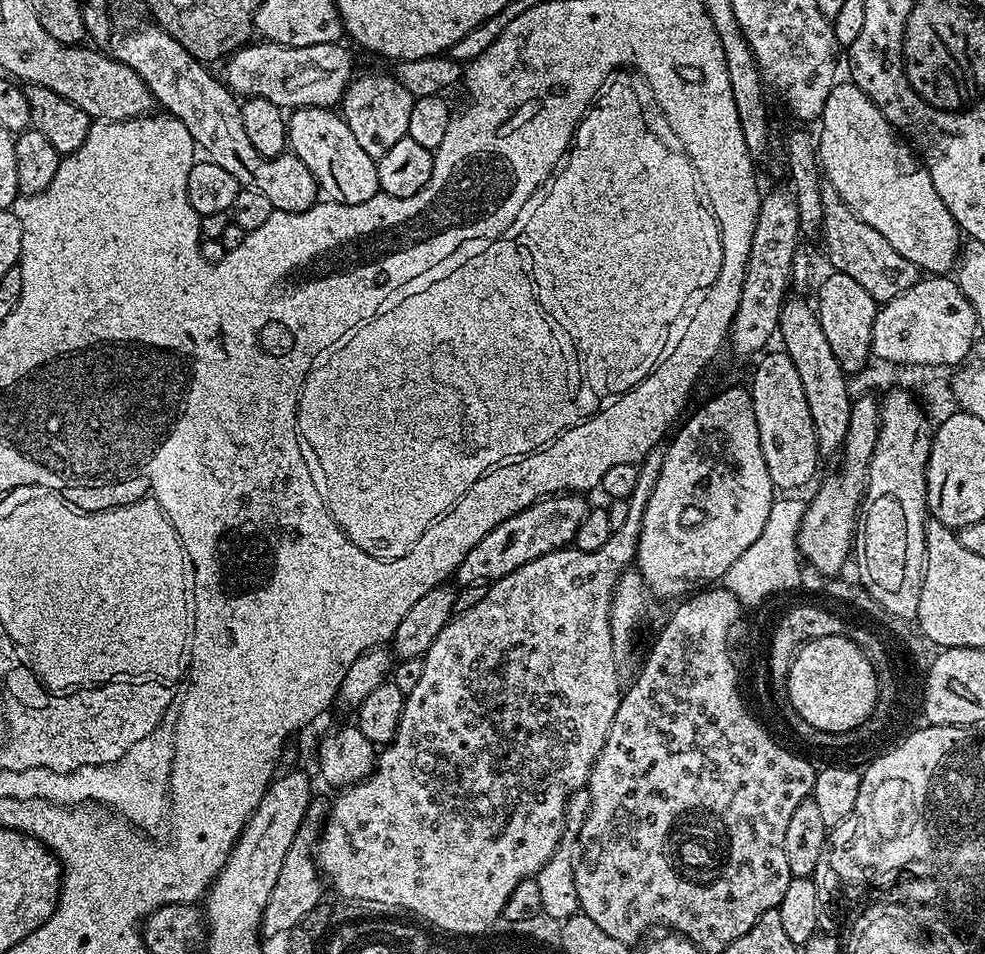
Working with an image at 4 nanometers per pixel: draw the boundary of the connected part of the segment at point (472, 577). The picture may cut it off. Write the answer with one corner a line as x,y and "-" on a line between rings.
557,494
545,496
526,510
514,514
514,518
506,518
458,566
454,574
457,585
463,586
484,581
500,580
506,574
514,574
518,566
526,566
526,562
534,562
534,558
542,558
542,554
550,554
559,548
567,548
576,539
578,526
582,526
582,518
586,518
590,507
589,501
583,500
580,494

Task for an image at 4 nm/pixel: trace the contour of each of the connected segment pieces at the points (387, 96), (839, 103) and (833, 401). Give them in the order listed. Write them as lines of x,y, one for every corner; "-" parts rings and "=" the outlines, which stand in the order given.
357,75
348,83
348,89
344,92
342,115
354,133
358,146
362,146
366,154
379,158
386,154
386,150
390,150
390,146
394,146
394,142
398,142
398,138
408,135
413,101
410,90
406,90
406,86
402,86
395,75
=
851,82
833,84
826,98
824,113
821,114
818,127
818,159
823,179
842,198
842,202
866,226
874,226
902,258
914,262
916,267
928,274
944,274
957,263
958,253
962,247
962,233
954,222
946,202
938,198
930,174
920,163
915,151
898,135
891,122
874,106
872,99
857,85
=
793,298
785,299
784,305
782,306
782,312
780,314
780,327
778,329
778,340
781,340
782,351
788,355
790,362
794,362
794,370
798,370
798,378
802,382
802,391
806,393
806,406
810,406
810,418
814,418
814,434
816,435
816,446
821,457
832,456
841,451
844,447
844,439
846,438
846,426
850,426
850,410
852,409
853,397
848,396
848,380
849,377
840,368
840,363
836,360
836,355
834,350
830,350
830,341
826,339
826,334
822,334
822,326
820,325
820,317
818,315
817,309
812,308
808,304
803,304
800,300
792,300

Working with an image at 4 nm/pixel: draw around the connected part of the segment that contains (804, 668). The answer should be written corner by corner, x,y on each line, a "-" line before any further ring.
847,635
822,637
797,648
788,667
786,677
786,695
792,703
791,711
805,719
818,730
830,732
854,731
878,708
878,681
871,662
862,654
862,650

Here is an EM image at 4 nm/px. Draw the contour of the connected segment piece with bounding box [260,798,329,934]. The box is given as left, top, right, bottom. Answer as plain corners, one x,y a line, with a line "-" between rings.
313,798
310,802
306,810
306,818
302,826
298,826
298,834
294,834
294,842
290,842
290,850
286,850
282,870
278,873
278,882
274,882
274,890
270,890
270,902
266,902
266,910
260,919
261,929
265,933
289,933
325,899
326,884
317,865
314,849
317,840
320,839
320,829
325,823
328,810
329,805
323,804
320,798

